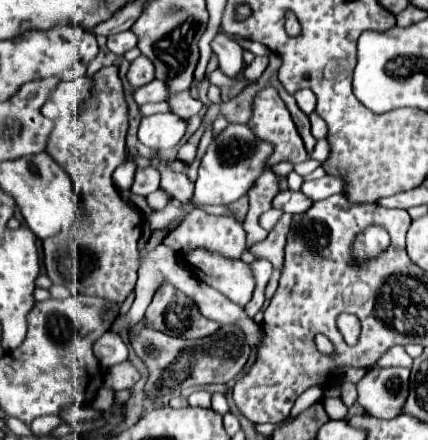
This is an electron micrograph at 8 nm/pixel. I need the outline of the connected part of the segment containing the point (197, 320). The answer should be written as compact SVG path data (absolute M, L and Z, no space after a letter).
M162 284L146 310L144 324L174 338L204 338L214 334L220 324L200 314L196 302L182 292L174 292L174 286Z

